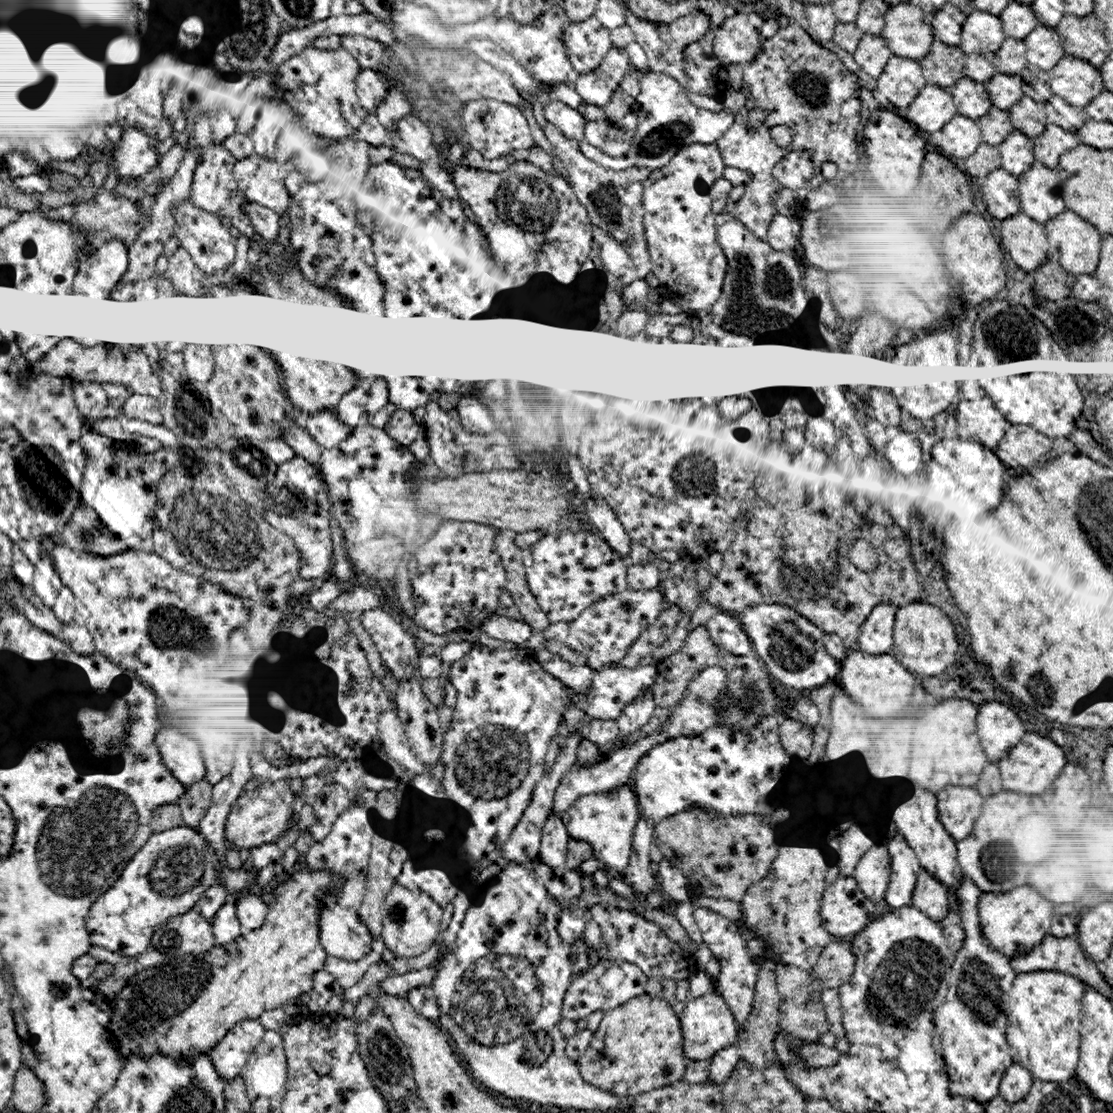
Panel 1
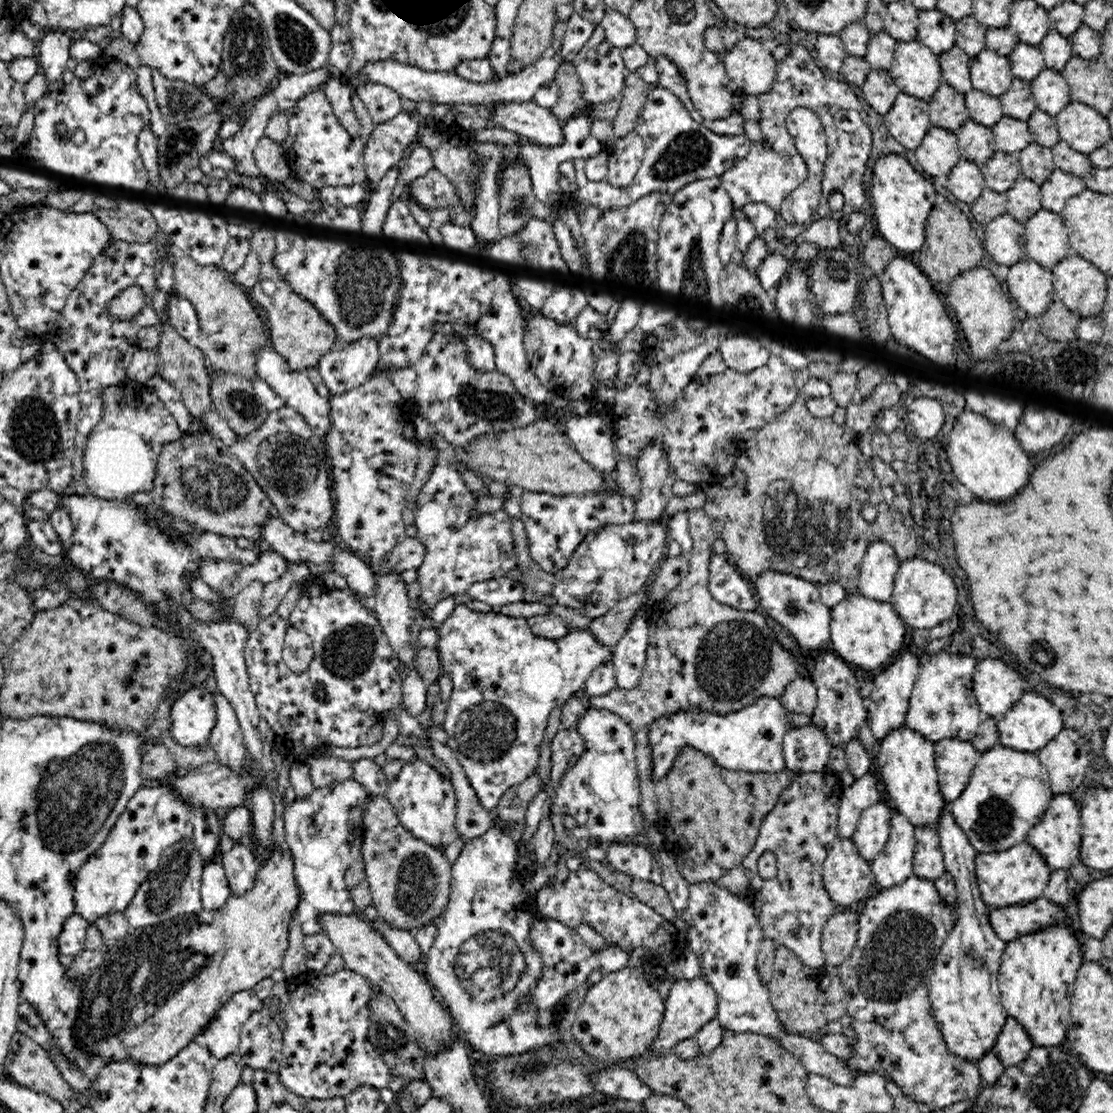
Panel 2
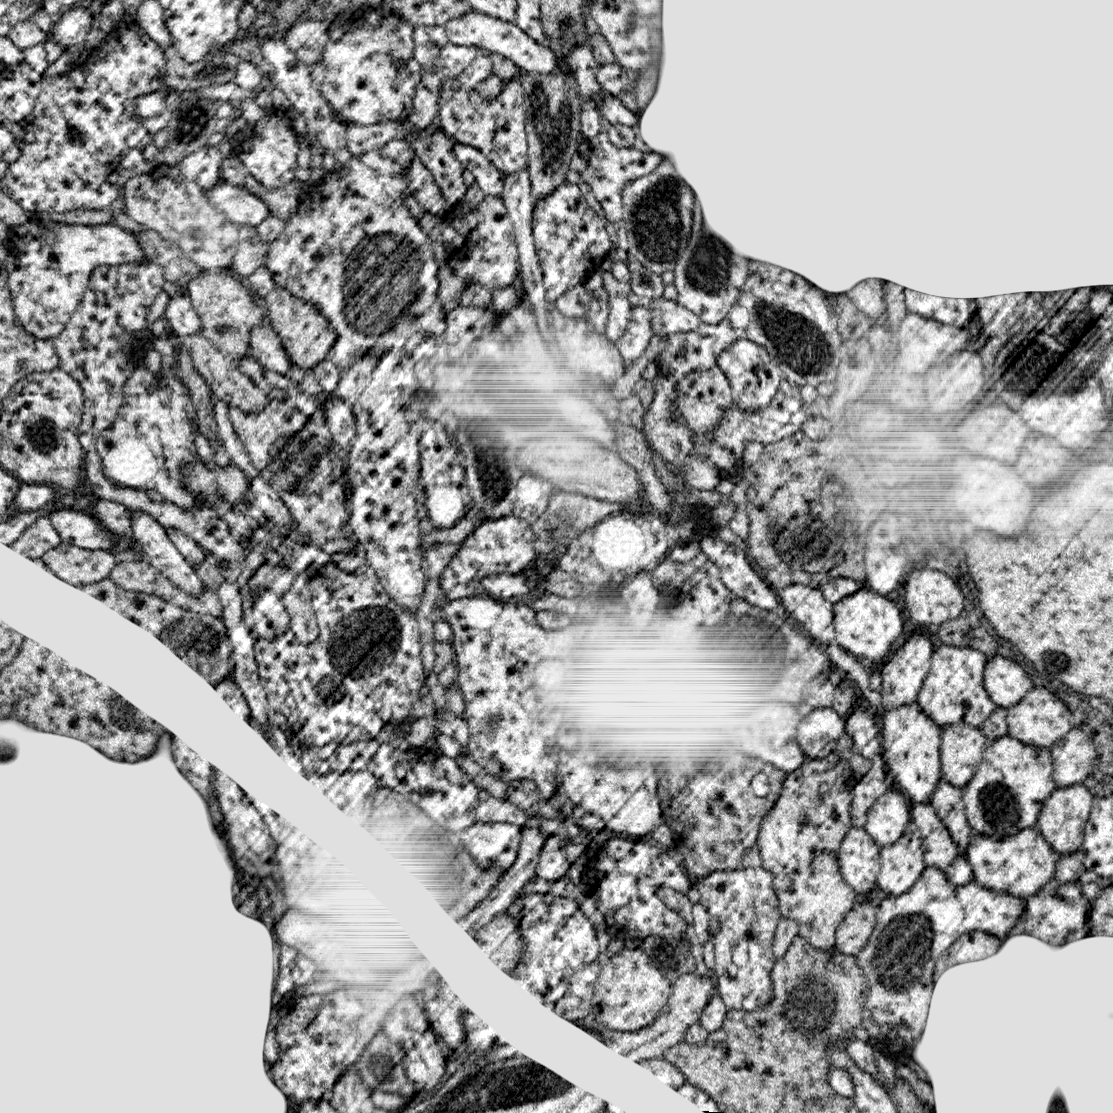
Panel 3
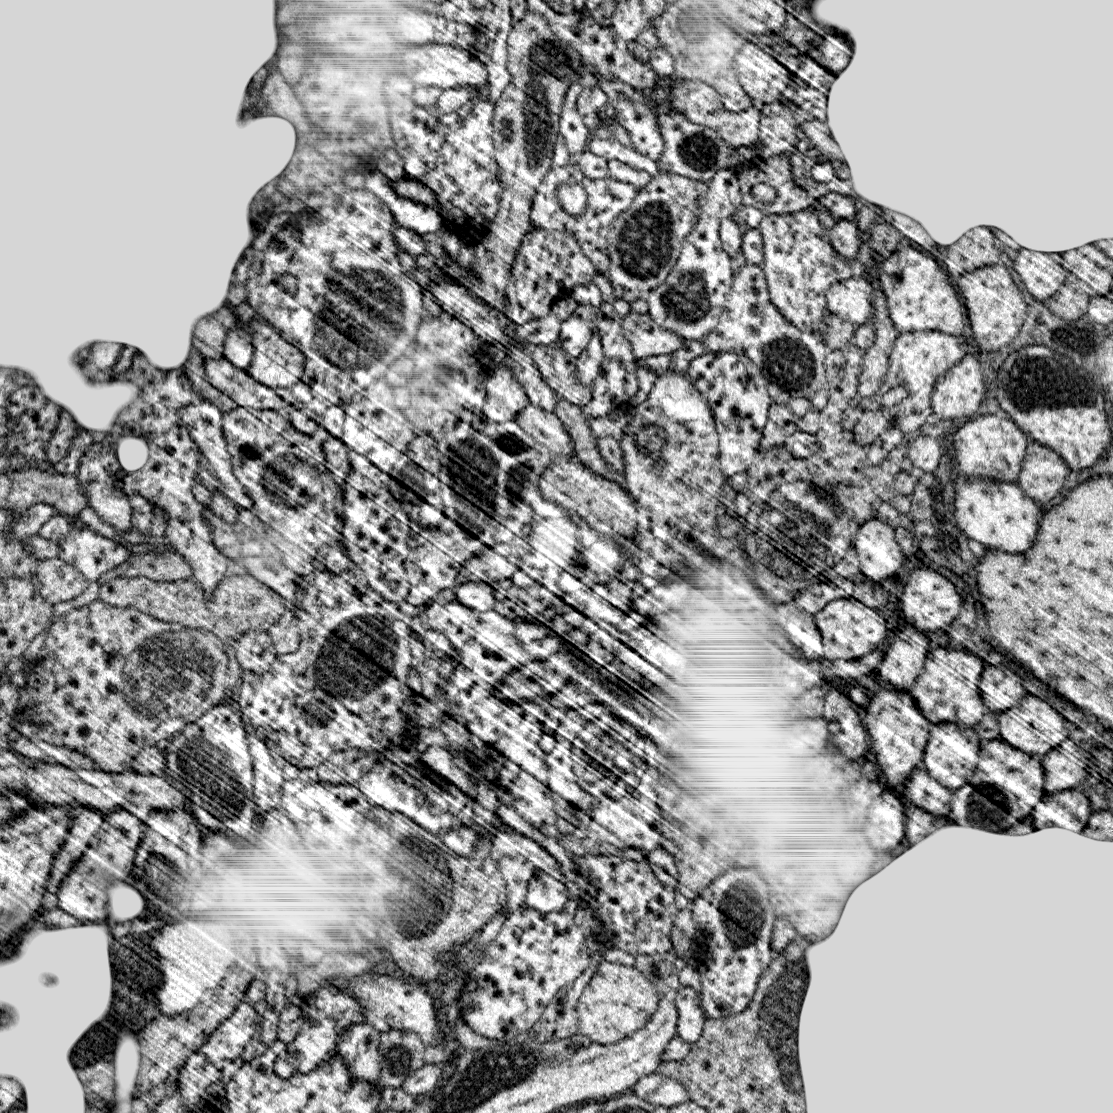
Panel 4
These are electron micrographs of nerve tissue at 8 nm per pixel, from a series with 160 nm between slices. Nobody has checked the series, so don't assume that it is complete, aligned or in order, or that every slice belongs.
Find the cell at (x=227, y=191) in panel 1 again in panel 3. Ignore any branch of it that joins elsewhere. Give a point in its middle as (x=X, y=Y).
(x=203, y=164)

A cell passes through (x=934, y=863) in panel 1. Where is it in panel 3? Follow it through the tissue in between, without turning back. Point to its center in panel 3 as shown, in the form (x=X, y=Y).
(x=911, y=743)

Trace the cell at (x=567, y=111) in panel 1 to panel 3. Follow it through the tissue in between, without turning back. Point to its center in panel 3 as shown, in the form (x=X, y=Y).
(x=479, y=30)

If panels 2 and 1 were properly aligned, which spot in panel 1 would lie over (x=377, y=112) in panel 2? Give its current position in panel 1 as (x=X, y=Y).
(x=373, y=64)

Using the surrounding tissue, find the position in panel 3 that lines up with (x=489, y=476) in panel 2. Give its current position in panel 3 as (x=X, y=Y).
(x=502, y=472)

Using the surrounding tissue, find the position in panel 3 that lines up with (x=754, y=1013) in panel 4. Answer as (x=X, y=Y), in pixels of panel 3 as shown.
(x=765, y=1000)

